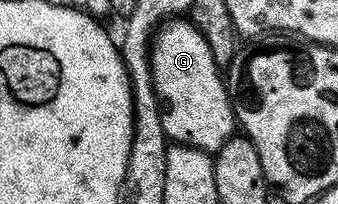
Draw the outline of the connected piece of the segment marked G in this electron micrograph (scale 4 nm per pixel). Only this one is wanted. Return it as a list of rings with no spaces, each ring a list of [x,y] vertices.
[[[173,17],[152,36],[152,84],[161,101],[160,116],[164,132],[173,144],[197,147],[214,153],[237,130],[236,115],[228,97],[225,76],[192,22]]]

